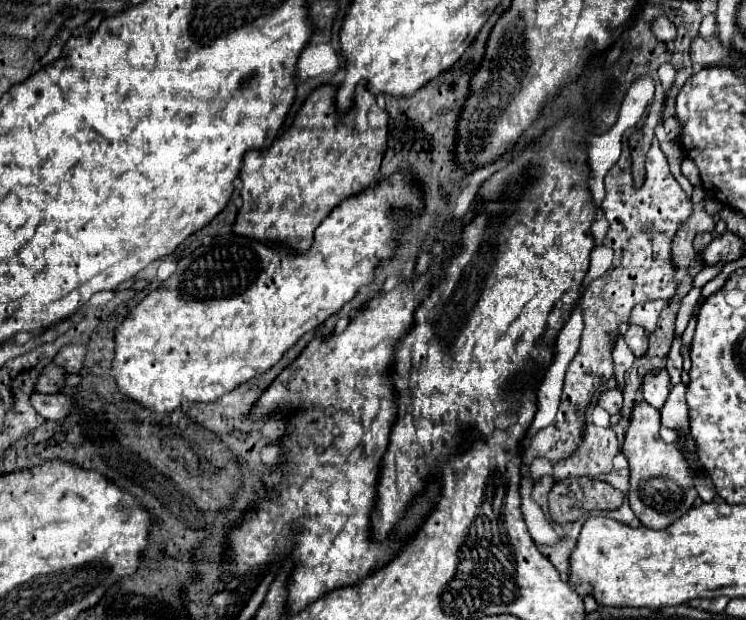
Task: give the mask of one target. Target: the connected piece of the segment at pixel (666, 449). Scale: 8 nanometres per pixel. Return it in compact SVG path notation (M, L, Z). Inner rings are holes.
M647 402L635 406L633 410L633 420L623 442L623 454L631 466L629 504L643 526L663 530L691 510L697 490L687 472L687 462L675 444L665 444L659 438L659 410Z

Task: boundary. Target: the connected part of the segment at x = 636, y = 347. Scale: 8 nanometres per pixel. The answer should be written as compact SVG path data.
M629 326L627 332L623 334L625 338L625 344L629 346L629 350L635 354L635 356L641 356L647 352L647 332L641 328L641 326Z

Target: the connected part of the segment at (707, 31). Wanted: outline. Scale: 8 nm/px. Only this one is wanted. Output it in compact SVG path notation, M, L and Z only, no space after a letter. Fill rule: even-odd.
M709 14L709 16L703 18L699 34L701 34L703 38L709 38L709 36L715 34L715 32L717 32L717 20L715 20L715 14Z

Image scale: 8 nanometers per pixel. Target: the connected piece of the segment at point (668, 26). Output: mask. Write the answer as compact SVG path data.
M665 16L655 18L653 24L651 24L651 30L657 36L657 40L661 40L661 42L671 42L675 38L675 34L677 34L675 24L669 18L665 18Z

